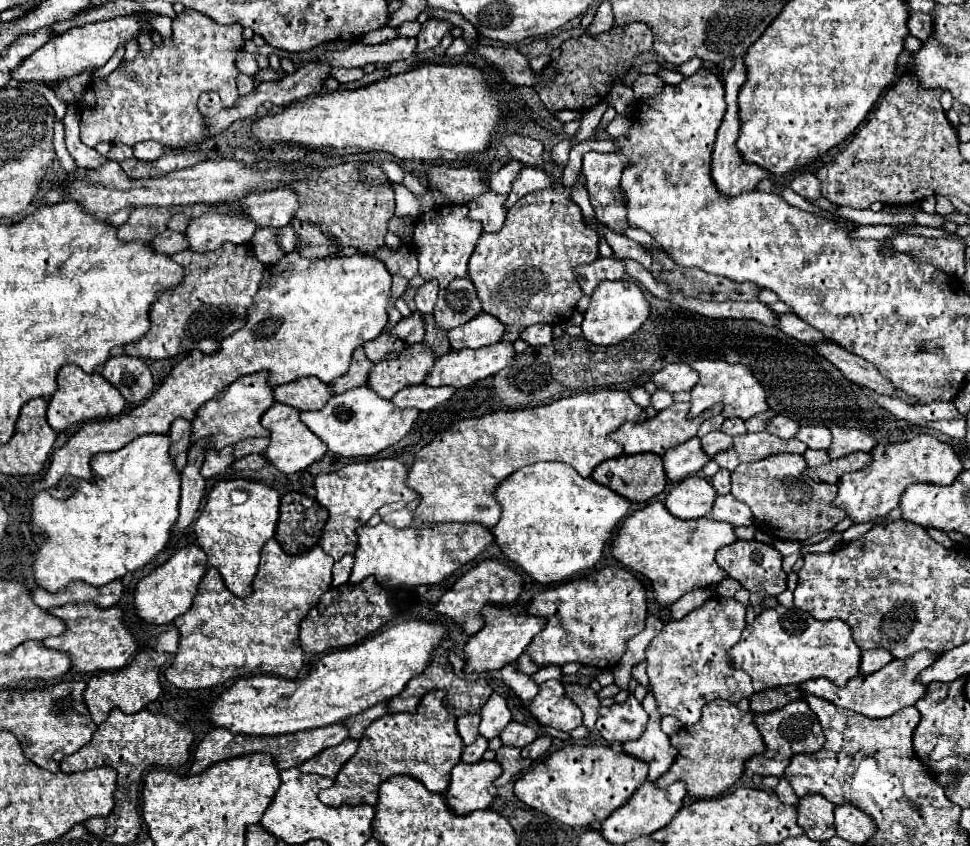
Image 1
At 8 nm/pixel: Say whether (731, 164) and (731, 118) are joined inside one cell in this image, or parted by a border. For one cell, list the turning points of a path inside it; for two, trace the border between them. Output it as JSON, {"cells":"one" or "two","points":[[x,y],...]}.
{"cells":"one","points":[[735,163],[730,157]]}

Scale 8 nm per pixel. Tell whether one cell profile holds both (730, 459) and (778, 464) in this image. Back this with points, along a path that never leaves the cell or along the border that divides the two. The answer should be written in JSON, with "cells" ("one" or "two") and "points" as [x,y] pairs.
{"cells":"two","points":[[731,472],[742,463],[760,461],[760,459],[766,459],[770,455],[782,453],[803,455]]}

